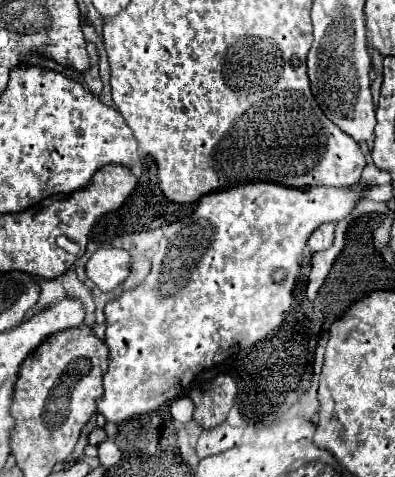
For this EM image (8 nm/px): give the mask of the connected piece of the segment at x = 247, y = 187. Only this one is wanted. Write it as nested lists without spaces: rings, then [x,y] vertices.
[[[264,181],[244,183],[244,185],[236,185],[230,189],[222,189],[222,191],[204,195],[200,199],[196,211],[188,219],[168,225],[164,229],[164,239],[160,243],[160,251],[152,259],[152,271],[150,271],[148,279],[144,279],[142,285],[138,285],[136,289],[120,293],[120,297],[116,301],[106,305],[108,331],[106,331],[104,341],[108,341],[108,347],[110,347],[110,369],[104,375],[104,397],[98,401],[98,413],[102,413],[108,421],[118,425],[118,423],[128,421],[136,415],[146,415],[150,411],[156,411],[166,401],[182,397],[200,373],[216,367],[220,361],[224,361],[239,350],[252,347],[254,343],[265,339],[270,333],[276,331],[282,325],[288,307],[292,305],[292,299],[294,299],[292,293],[294,293],[294,287],[296,287],[296,281],[300,275],[300,267],[302,267],[300,263],[304,257],[304,247],[306,247],[308,237],[312,235],[312,231],[316,227],[320,227],[324,223],[334,223],[334,217],[346,217],[354,209],[356,201],[360,199],[360,189],[362,189],[362,185],[352,185],[350,189],[334,189],[334,187],[294,189],[294,187],[284,187],[278,183],[264,183]]]

